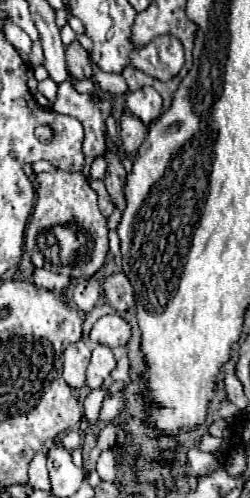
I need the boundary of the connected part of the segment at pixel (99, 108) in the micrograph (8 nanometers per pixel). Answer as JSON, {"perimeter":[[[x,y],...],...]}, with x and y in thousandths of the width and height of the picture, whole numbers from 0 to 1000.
{"perimeter":[[[280,161],[232,173],[232,193],[208,213],[232,229],[296,233],[336,253],[328,305],[344,317],[392,317],[424,309],[416,245],[448,229],[448,209],[424,193],[384,193],[368,185],[320,189],[288,177]]]}

